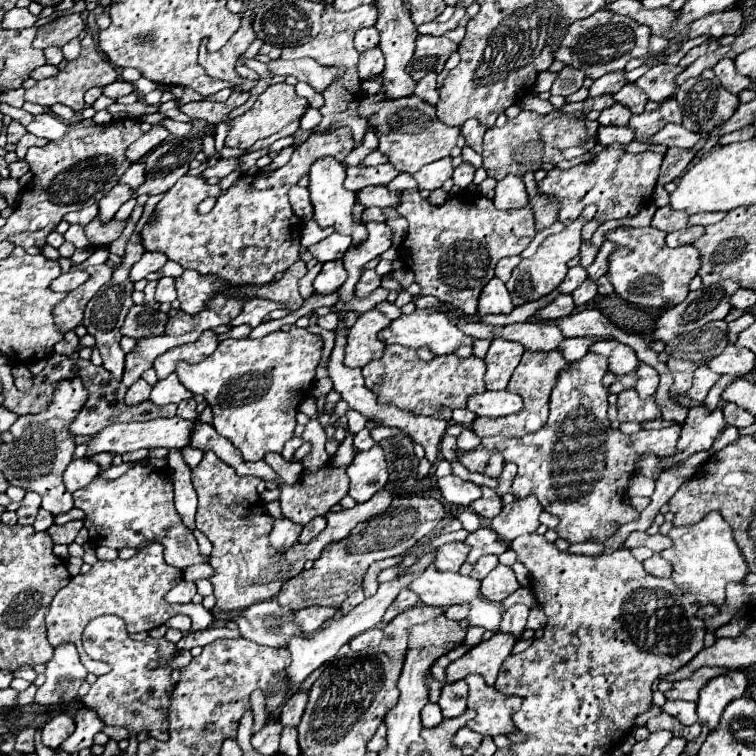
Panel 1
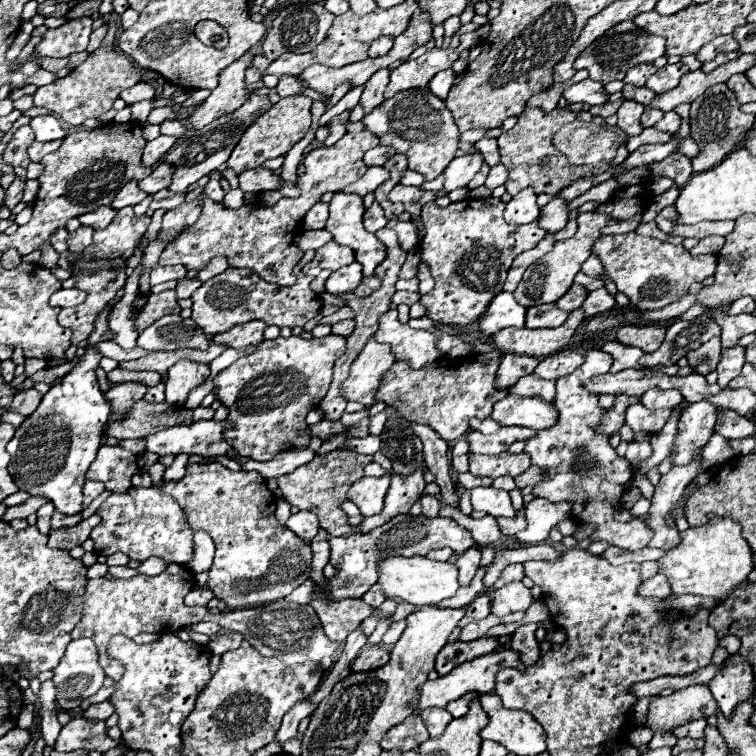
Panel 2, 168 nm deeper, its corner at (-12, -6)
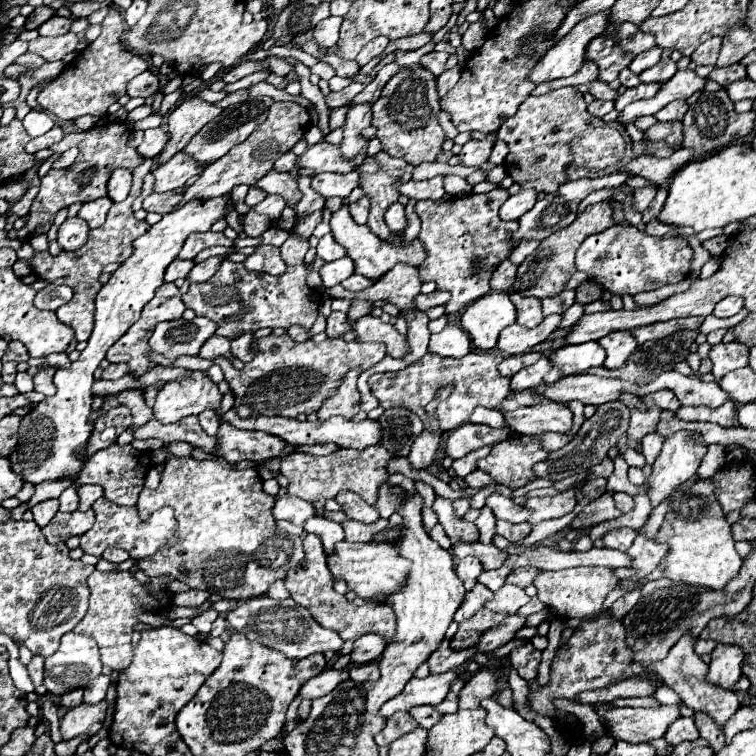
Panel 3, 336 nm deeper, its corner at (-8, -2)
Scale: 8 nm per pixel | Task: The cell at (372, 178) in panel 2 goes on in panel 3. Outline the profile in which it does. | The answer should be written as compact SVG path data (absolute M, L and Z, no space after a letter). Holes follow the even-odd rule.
M348 172L348 174L316 174L312 178L312 190L316 190L320 196L330 198L330 196L340 196L346 198L352 188L358 186L358 172Z

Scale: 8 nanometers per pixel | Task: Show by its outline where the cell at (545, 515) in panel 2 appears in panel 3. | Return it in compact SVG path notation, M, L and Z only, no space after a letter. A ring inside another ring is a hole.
M566 490L558 496L542 496L542 498L528 498L526 508L532 510L530 524L538 524L548 518L560 518L568 512L572 512L576 506L576 494L574 490Z

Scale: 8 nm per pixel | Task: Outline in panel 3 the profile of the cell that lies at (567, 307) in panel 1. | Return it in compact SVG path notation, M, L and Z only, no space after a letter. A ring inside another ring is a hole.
M510 294L514 306L516 306L516 322L524 328L538 326L544 320L544 314L540 310L540 300L538 298L524 298L520 294Z

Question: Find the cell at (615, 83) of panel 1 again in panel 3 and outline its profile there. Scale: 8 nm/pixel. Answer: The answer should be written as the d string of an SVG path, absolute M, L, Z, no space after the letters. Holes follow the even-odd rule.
M654 46L652 50L648 50L648 52L644 52L644 54L638 54L636 60L630 64L630 70L632 70L634 74L640 74L640 72L644 72L646 68L652 68L652 66L660 60L660 54L662 54L662 48L658 48L658 46Z

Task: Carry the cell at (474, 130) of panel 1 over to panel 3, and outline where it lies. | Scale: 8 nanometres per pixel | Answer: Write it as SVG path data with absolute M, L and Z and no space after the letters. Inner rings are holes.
M496 140L494 148L492 148L492 154L490 154L490 162L494 162L494 164L502 164L504 158L506 158L506 154L508 154L508 146L506 146L506 142Z

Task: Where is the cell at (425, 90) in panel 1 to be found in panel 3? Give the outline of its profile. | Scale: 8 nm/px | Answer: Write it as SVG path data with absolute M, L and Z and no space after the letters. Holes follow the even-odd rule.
M428 52L420 58L420 64L426 66L432 74L440 76L444 72L444 64L448 60L448 54L442 54L442 52Z

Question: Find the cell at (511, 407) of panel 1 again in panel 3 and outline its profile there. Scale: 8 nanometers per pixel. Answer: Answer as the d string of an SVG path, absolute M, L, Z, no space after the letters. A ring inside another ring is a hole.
M546 398L538 406L526 406L504 414L506 424L518 434L568 434L572 428L572 412L566 406L554 404Z

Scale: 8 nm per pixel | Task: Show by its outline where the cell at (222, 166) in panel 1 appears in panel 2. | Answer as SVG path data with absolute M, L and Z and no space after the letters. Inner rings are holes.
M266 168L244 170L244 174L238 174L238 186L242 192L264 192L278 188L278 176Z

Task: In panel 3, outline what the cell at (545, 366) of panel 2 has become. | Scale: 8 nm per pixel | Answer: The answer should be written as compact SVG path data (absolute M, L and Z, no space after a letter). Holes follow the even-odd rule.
M540 358L536 364L522 368L518 374L514 374L510 388L512 390L526 390L526 388L536 388L536 386L544 384L544 374L548 372L548 368L550 368L548 358Z

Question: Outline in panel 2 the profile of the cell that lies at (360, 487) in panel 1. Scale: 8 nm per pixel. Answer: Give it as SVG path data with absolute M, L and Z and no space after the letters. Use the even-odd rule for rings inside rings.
M386 472L380 478L364 476L360 478L360 482L352 484L352 488L348 490L348 500L352 500L360 508L362 516L380 514L390 480L392 480L392 472Z

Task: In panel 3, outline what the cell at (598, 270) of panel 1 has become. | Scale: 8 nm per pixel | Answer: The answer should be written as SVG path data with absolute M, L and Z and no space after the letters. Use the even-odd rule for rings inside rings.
M572 304L564 314L562 314L562 322L560 322L560 328L570 328L580 316L584 314L584 306L582 304Z

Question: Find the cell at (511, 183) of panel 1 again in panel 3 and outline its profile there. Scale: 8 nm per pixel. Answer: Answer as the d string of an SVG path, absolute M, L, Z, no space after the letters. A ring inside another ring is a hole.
M520 190L514 196L510 196L502 208L500 208L500 218L502 220L518 220L522 214L526 214L532 206L536 204L536 192L534 190Z

